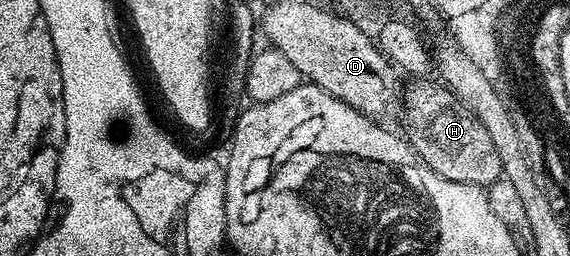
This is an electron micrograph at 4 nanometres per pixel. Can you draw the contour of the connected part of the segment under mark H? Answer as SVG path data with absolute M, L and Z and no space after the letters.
M417 80L413 83L414 86L408 85L403 92L402 111L407 128L405 134L425 166L444 179L454 180L456 183L473 183L482 188L487 188L499 180L503 174L502 160L497 160L496 144L479 118L443 84L431 88L431 80Z

